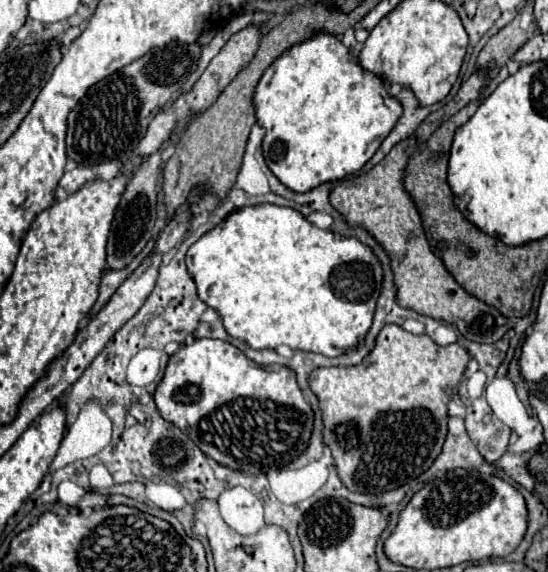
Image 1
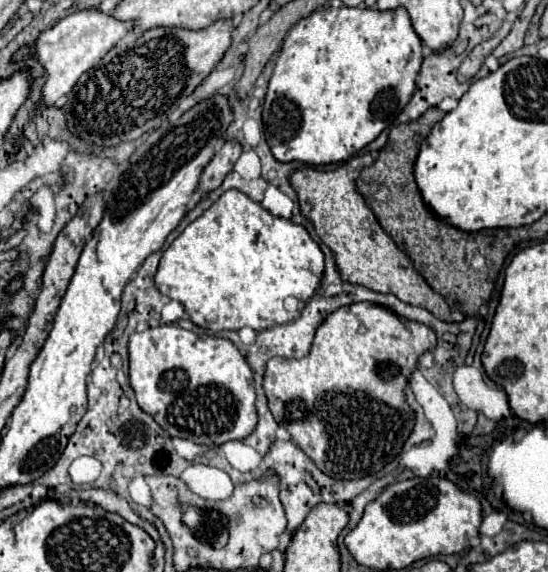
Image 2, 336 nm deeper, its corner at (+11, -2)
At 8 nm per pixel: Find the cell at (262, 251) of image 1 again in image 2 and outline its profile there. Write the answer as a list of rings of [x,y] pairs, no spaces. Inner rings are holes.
[[[229,189],[201,217],[189,223],[179,237],[173,239],[159,261],[155,287],[163,295],[179,301],[191,321],[203,329],[237,331],[241,327],[253,327],[255,331],[263,331],[293,321],[301,309],[295,305],[305,305],[319,289],[321,279],[323,251],[309,237],[305,227],[295,225],[289,219],[273,217],[239,189]]]

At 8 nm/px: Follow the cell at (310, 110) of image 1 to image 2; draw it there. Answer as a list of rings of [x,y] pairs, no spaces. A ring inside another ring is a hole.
[[[323,7],[301,19],[285,37],[283,51],[269,81],[263,123],[265,139],[277,161],[301,161],[311,165],[343,163],[379,133],[397,121],[397,115],[415,93],[423,63],[423,41],[415,33],[403,7],[379,11],[369,7]]]

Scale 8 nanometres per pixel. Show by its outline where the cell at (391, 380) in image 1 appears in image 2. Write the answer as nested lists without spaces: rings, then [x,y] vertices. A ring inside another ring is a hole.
[[[351,303],[329,313],[317,327],[309,355],[301,359],[269,359],[263,389],[275,421],[285,427],[291,441],[333,479],[359,479],[381,471],[395,459],[409,437],[415,413],[405,401],[405,385],[415,371],[421,353],[435,349],[433,329],[407,321],[375,303]]]

